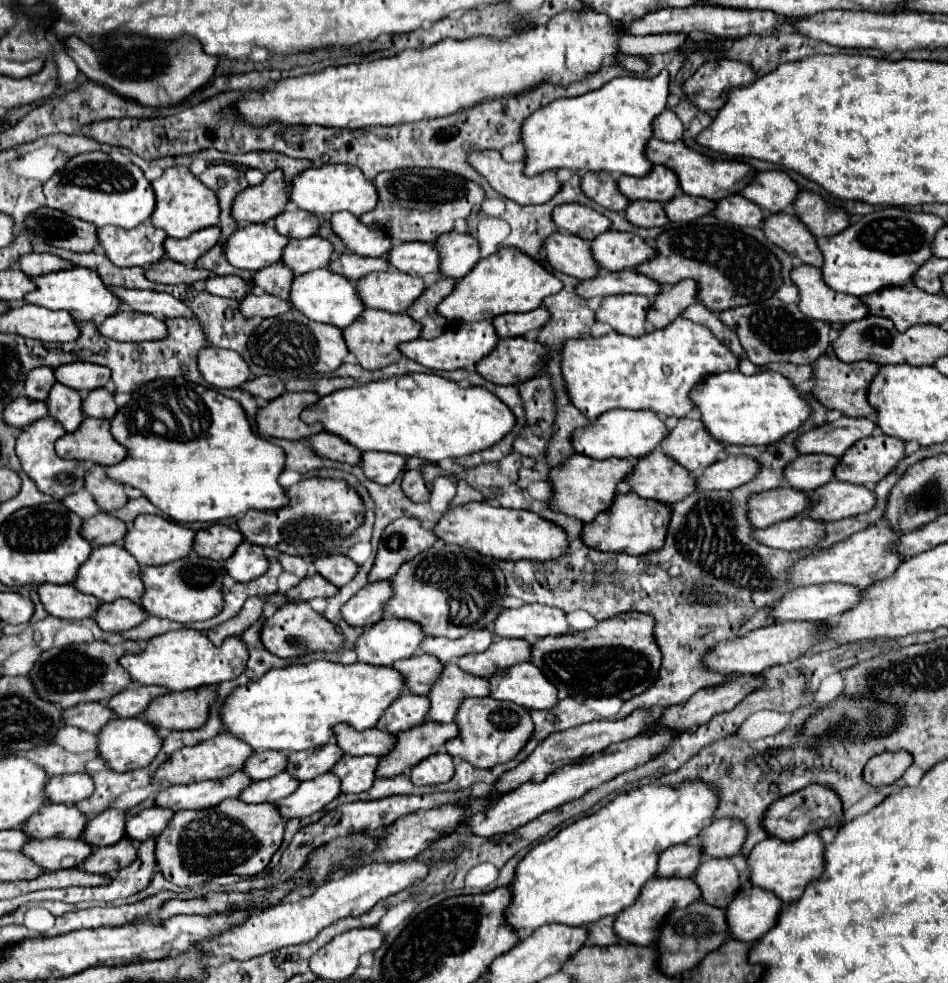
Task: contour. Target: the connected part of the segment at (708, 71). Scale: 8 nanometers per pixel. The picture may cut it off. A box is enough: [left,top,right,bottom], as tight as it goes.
[686,57,754,111]

